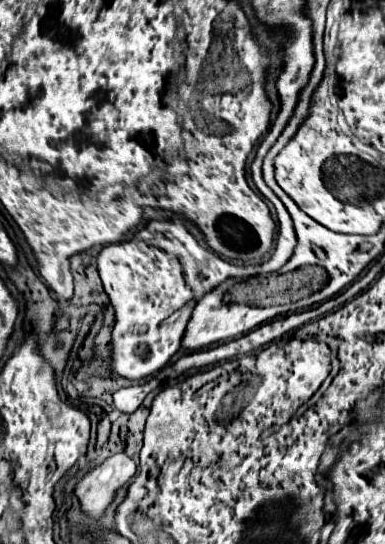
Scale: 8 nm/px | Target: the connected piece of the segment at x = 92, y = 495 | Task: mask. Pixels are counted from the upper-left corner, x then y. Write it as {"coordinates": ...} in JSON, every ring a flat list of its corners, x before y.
{"coordinates":[[115,453,93,467,77,485,75,495,81,507,95,521,101,519,105,505,109,505,121,485,125,485,135,475,135,463,125,453]]}

